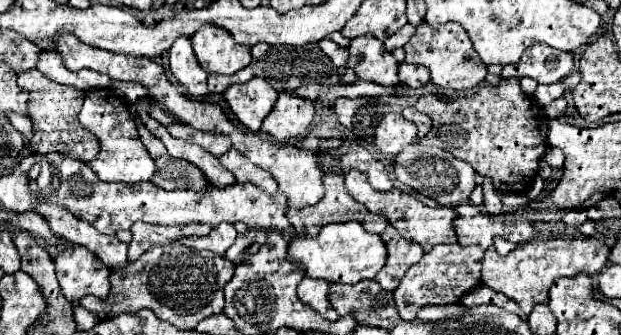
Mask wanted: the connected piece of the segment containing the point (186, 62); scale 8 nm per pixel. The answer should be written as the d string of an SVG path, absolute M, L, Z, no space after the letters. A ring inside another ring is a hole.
M177 39L169 51L169 69L175 81L185 87L185 91L193 97L203 97L209 93L207 89L207 73L201 71L191 47L191 39Z

